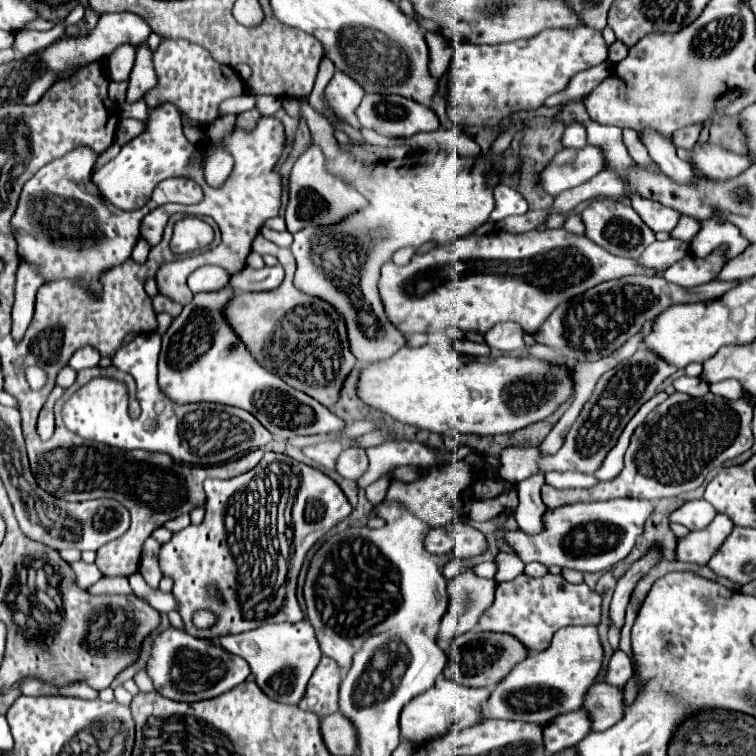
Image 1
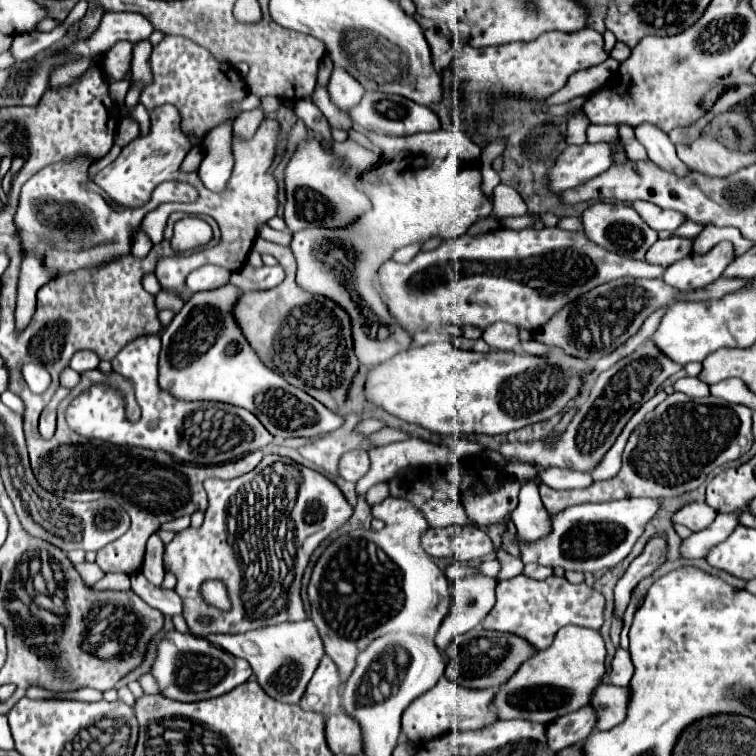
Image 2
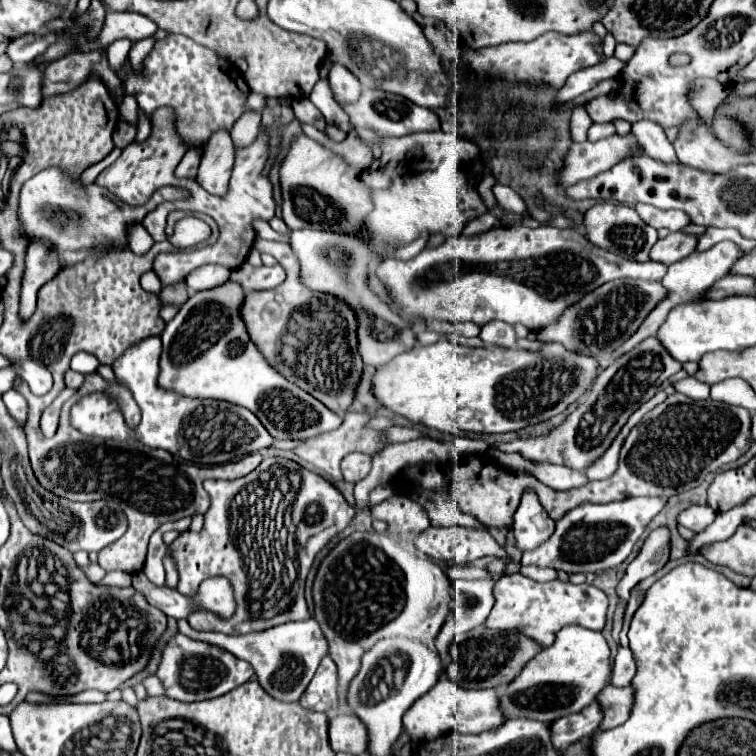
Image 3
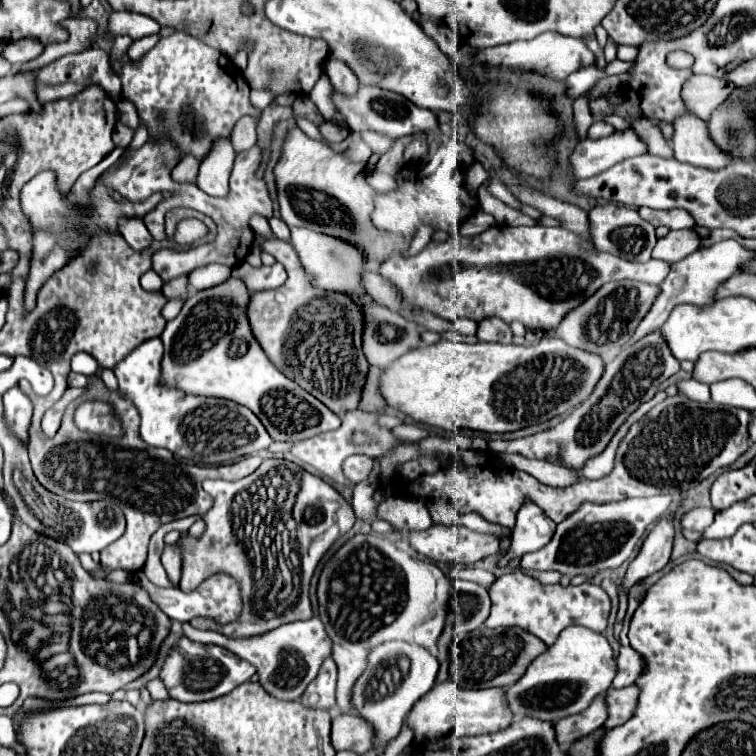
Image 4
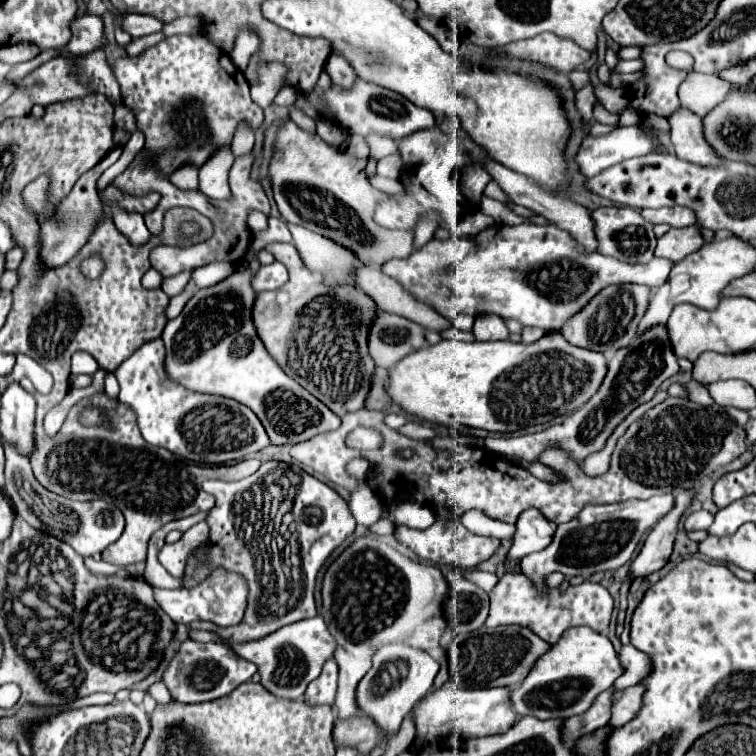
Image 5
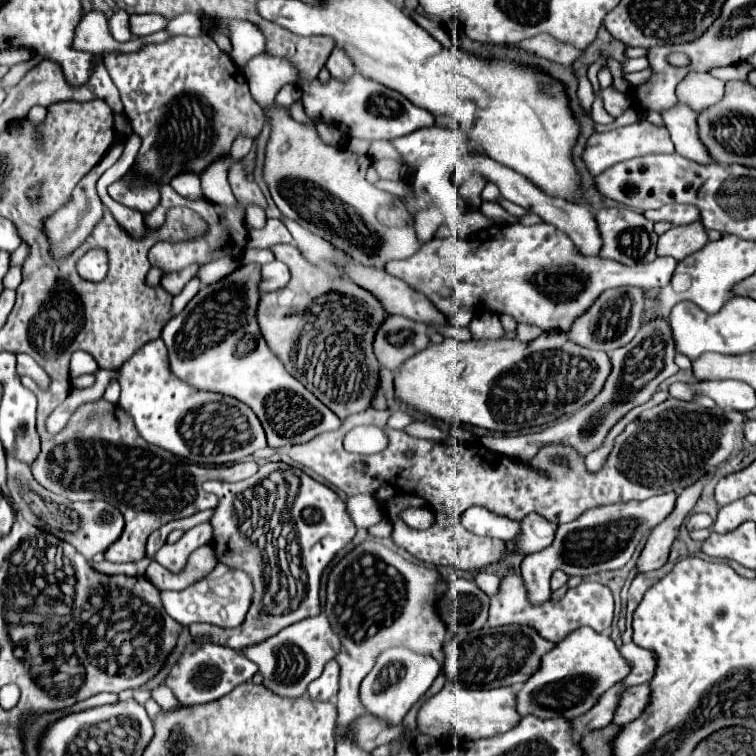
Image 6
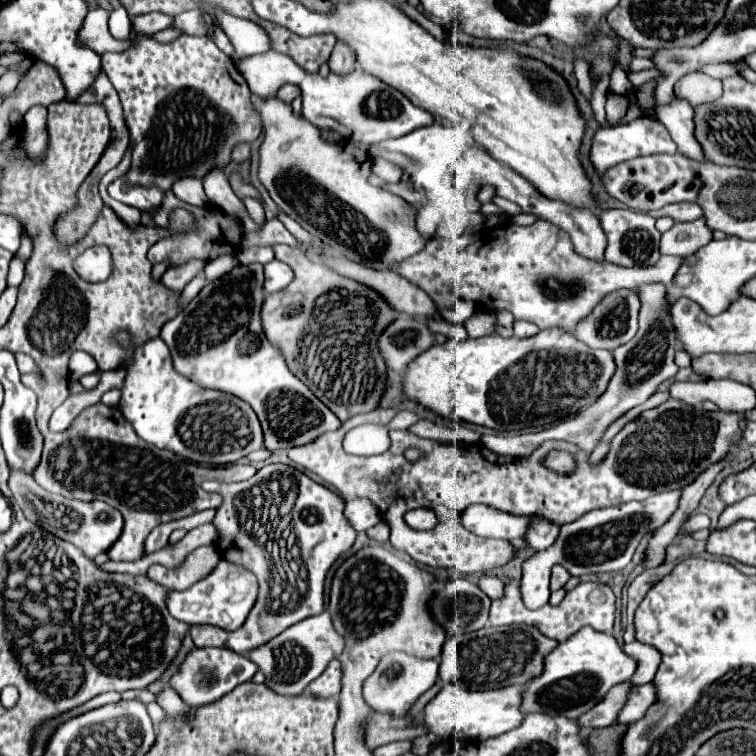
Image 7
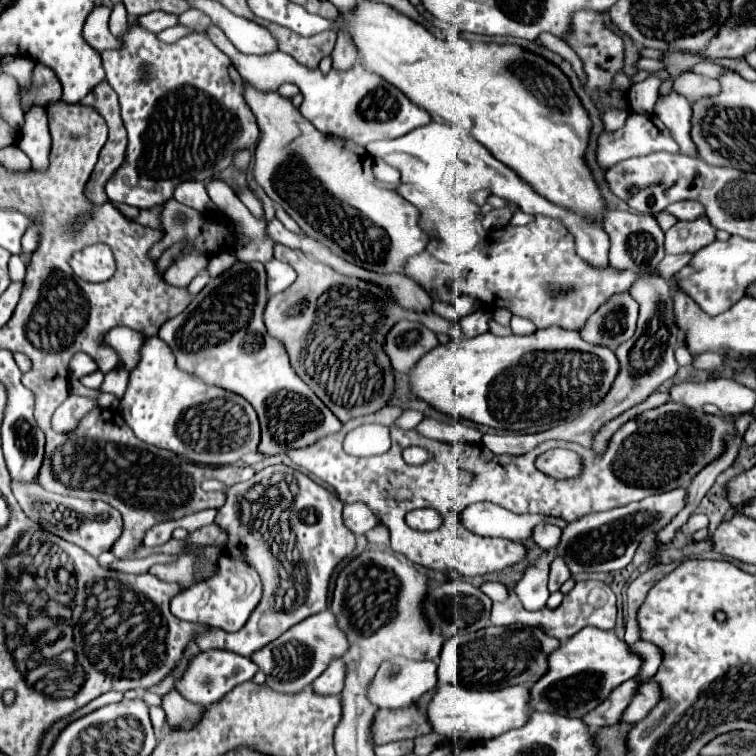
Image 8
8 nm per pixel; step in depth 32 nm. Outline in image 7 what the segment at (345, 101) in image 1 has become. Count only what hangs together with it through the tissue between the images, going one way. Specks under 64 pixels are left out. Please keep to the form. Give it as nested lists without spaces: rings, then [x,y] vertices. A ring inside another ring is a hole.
[[[338,42],[334,46],[334,50],[332,50],[332,56],[328,60],[328,66],[330,66],[330,72],[344,76],[344,74],[350,74],[354,70],[356,58],[352,56],[352,50],[348,46],[344,46],[344,44]]]

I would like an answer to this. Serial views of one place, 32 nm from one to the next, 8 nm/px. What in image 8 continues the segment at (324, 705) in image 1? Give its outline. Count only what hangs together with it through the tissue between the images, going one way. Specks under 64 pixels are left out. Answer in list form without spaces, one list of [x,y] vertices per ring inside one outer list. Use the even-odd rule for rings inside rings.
[[[332,660],[320,678],[312,682],[312,690],[320,696],[338,696],[344,688],[344,662]]]

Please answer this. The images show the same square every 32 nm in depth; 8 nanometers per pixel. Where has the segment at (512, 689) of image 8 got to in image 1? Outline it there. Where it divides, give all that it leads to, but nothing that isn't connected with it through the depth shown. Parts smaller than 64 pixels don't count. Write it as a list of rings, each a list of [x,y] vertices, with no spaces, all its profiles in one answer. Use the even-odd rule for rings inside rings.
[[[438,676],[432,690],[420,696],[414,696],[406,704],[406,708],[400,712],[400,736],[414,744],[422,744],[422,742],[438,738],[440,732],[448,732],[448,722],[452,726],[458,724],[460,728],[478,724],[482,720],[478,714],[478,708],[480,704],[484,704],[486,698],[488,698],[486,688],[466,688],[448,680],[446,676]]]

